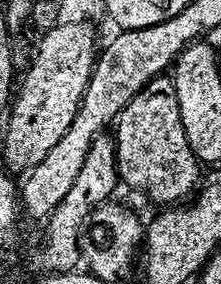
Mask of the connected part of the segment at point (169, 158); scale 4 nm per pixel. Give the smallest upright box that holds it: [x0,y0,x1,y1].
[116,74,199,205]

